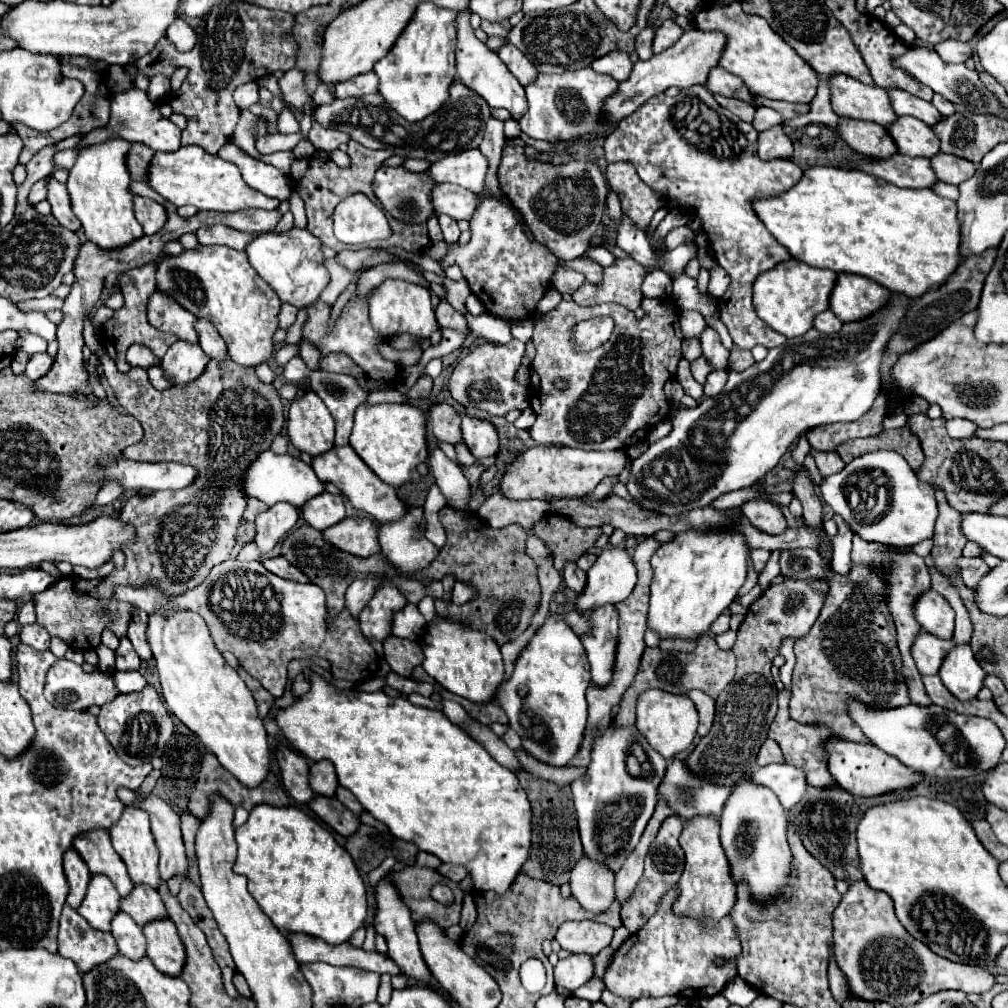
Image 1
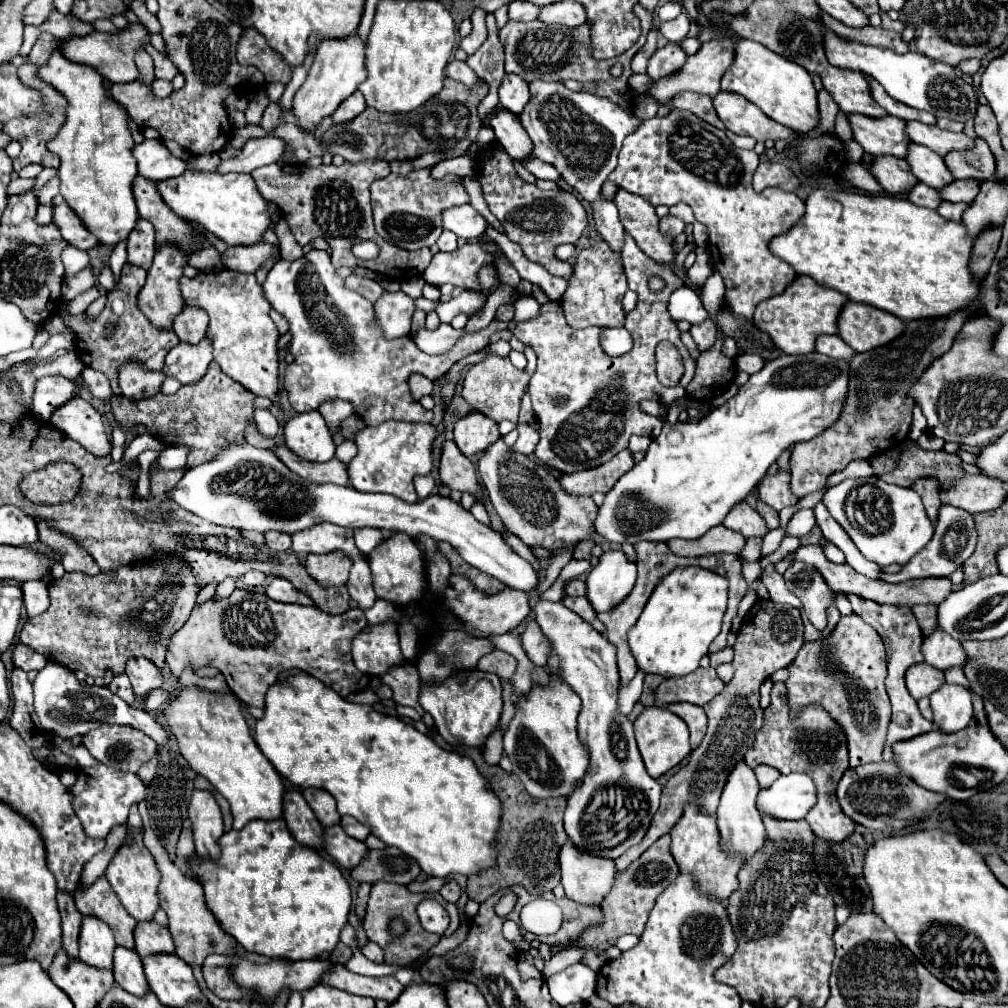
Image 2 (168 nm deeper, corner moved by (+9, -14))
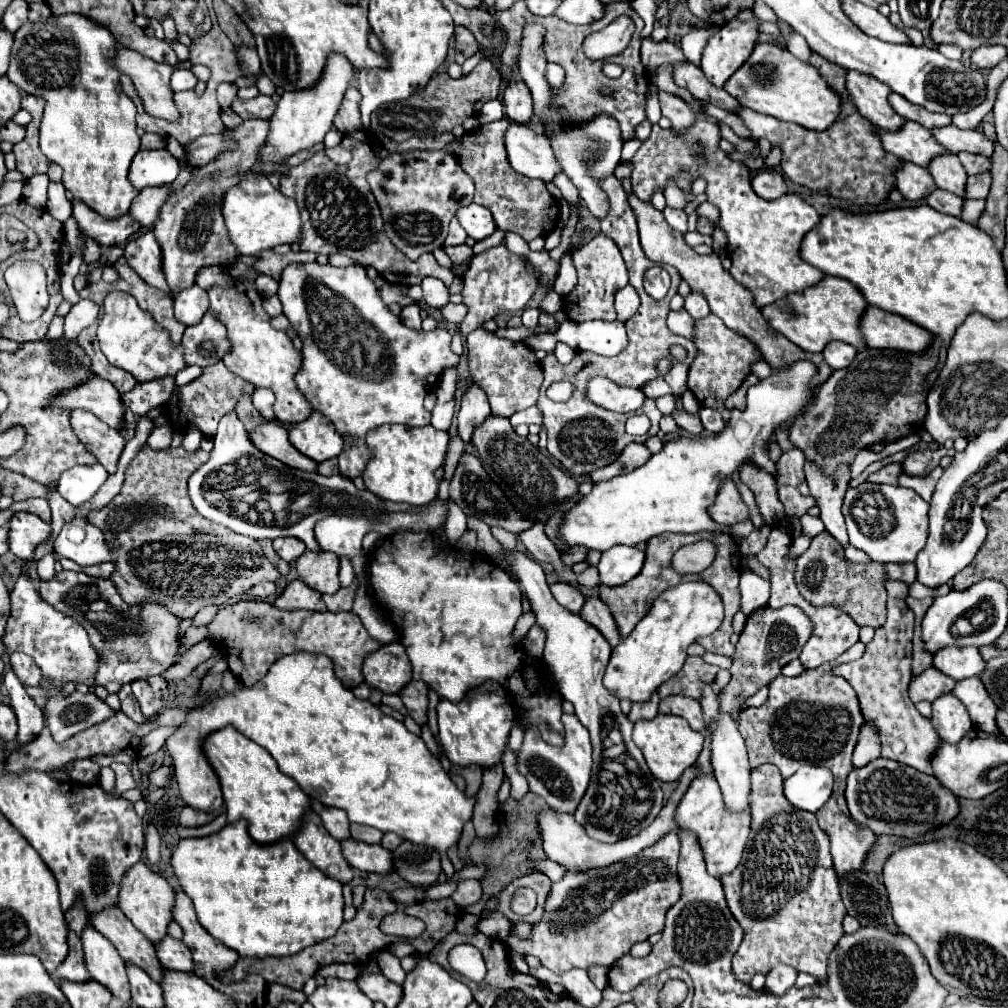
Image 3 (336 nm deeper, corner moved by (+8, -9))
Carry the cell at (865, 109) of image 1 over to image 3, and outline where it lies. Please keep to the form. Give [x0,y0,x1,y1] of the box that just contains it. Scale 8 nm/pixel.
[880,122,948,166]

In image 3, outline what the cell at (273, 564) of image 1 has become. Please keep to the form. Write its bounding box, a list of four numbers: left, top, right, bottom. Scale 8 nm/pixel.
[274,580,326,612]

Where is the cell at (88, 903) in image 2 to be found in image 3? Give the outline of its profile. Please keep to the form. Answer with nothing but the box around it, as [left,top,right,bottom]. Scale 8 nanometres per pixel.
[94,906,164,982]

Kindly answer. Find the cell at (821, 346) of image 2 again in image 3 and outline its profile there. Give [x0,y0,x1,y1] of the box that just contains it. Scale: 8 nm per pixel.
[822,342,856,370]

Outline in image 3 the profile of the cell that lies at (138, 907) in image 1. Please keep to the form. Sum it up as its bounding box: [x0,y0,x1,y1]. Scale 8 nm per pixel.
[156,936,194,974]

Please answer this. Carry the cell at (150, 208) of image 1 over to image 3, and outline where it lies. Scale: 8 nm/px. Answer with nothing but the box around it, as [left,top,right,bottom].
[124,230,172,294]

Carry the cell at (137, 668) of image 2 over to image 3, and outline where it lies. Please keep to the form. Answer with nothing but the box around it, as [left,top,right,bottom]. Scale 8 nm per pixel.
[132,676,168,720]

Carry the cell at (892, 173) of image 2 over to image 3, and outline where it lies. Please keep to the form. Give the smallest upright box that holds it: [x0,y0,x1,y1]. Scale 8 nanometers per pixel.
[896,162,936,200]

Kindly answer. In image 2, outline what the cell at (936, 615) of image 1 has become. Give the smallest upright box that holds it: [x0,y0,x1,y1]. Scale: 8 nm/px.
[921,627,967,669]

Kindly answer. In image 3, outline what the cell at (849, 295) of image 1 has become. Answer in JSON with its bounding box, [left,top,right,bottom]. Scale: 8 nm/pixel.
[860,306,934,354]

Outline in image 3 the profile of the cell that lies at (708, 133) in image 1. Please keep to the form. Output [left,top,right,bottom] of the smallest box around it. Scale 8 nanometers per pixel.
[630,120,826,308]

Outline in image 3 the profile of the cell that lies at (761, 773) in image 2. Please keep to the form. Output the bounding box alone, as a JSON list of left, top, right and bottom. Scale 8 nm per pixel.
[720,766,846,982]

